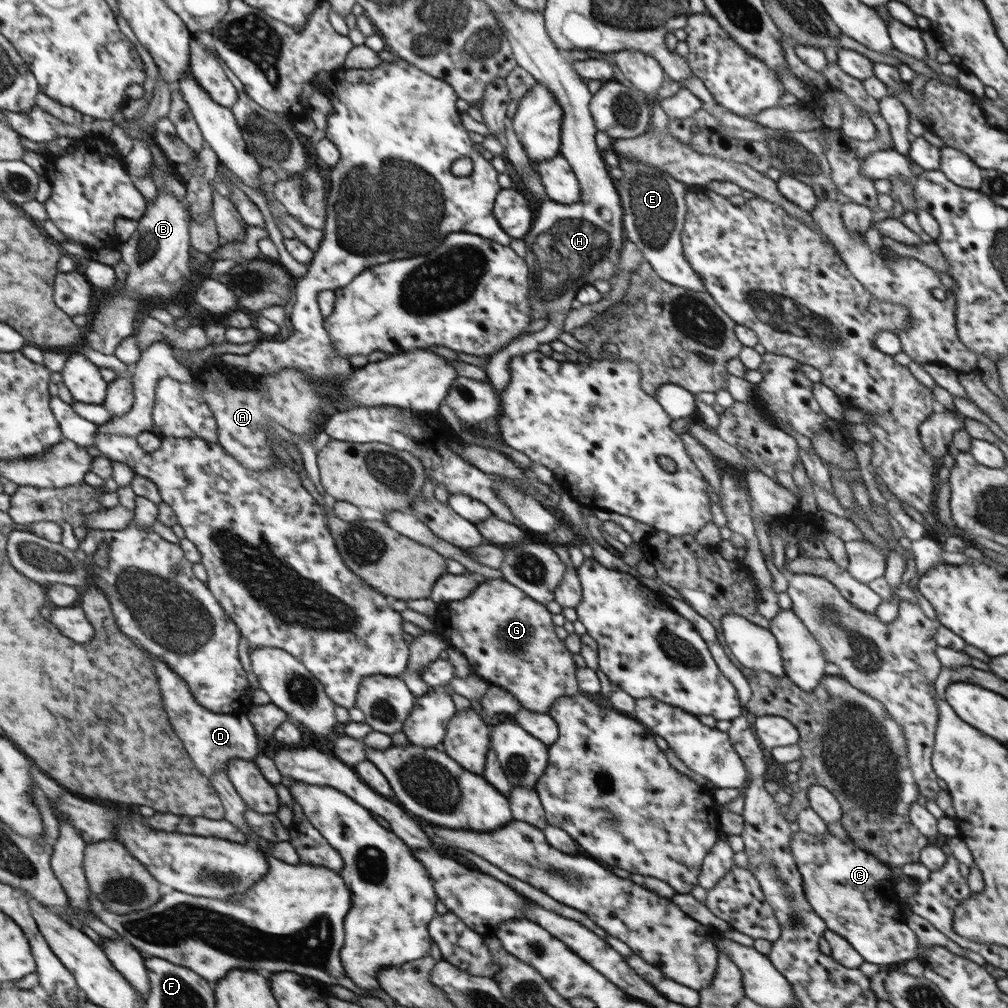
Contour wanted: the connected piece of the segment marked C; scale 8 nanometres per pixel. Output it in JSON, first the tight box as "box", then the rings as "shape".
{"box":[790,831,918,967],"shape":[[[799,831],[792,833],[790,848],[794,860],[803,878],[803,889],[807,901],[816,914],[826,923],[828,929],[845,938],[864,962],[878,966],[899,967],[905,961],[917,958],[918,937],[906,924],[903,903],[894,892],[894,882],[890,878],[891,867],[880,860],[874,853],[861,849],[852,839],[840,840],[829,831],[811,835]]]}

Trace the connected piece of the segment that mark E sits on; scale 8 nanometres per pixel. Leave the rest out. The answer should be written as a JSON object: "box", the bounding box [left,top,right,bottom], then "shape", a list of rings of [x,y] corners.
{"box":[615,158,706,293],"shape":[[[619,158],[619,168],[623,170],[624,176],[615,180],[615,185],[624,211],[625,238],[638,247],[644,260],[650,263],[662,280],[690,291],[706,293],[699,274],[690,266],[683,253],[681,234],[688,210],[685,201],[687,185],[655,166]]]}

